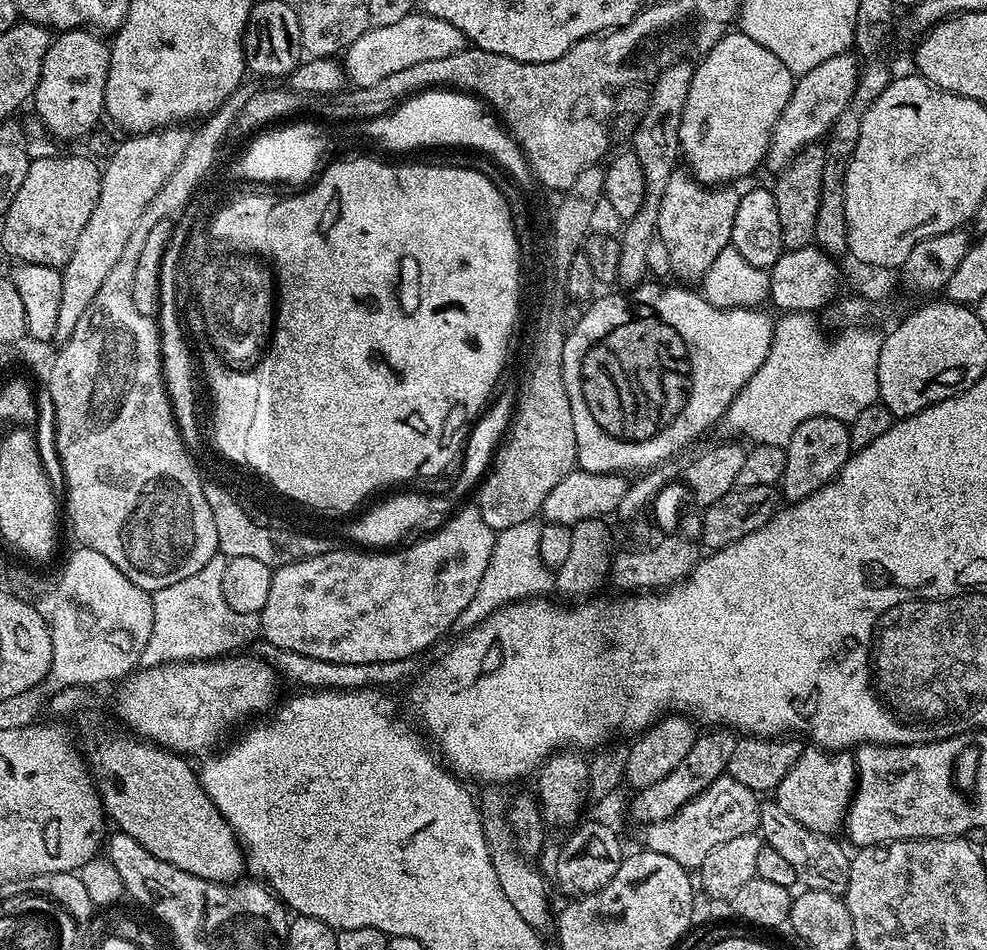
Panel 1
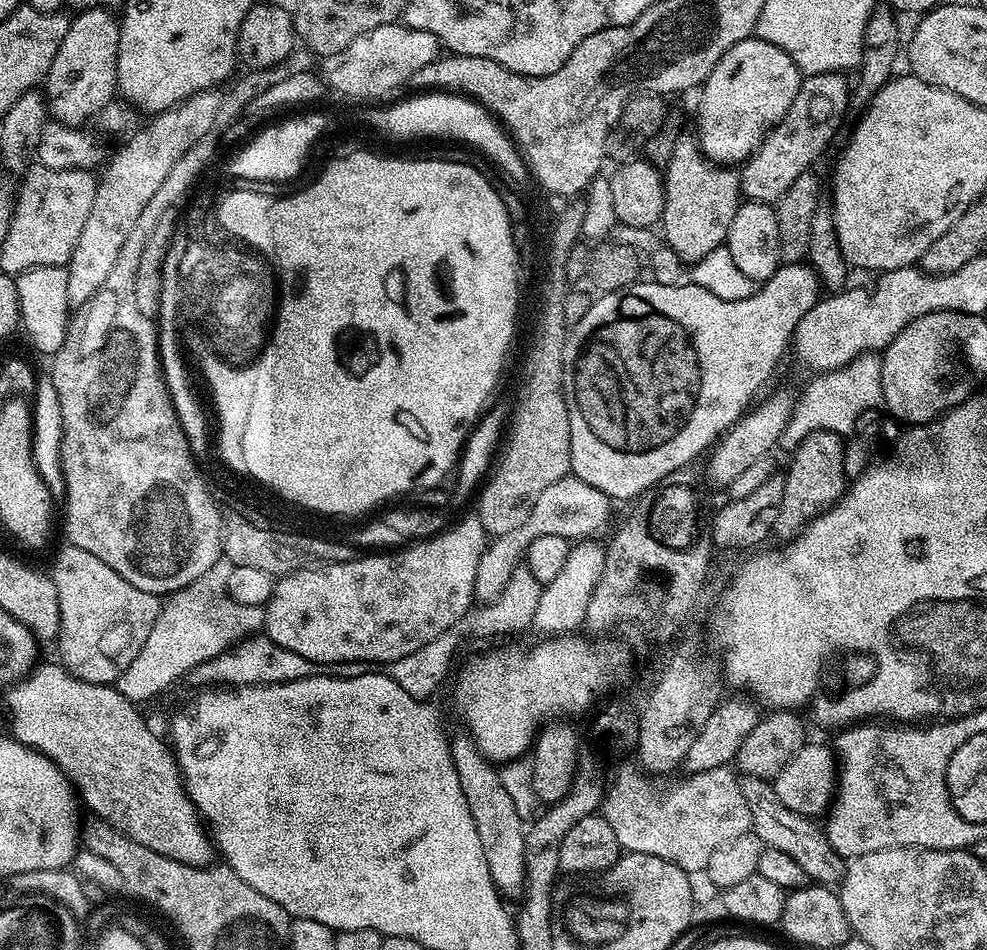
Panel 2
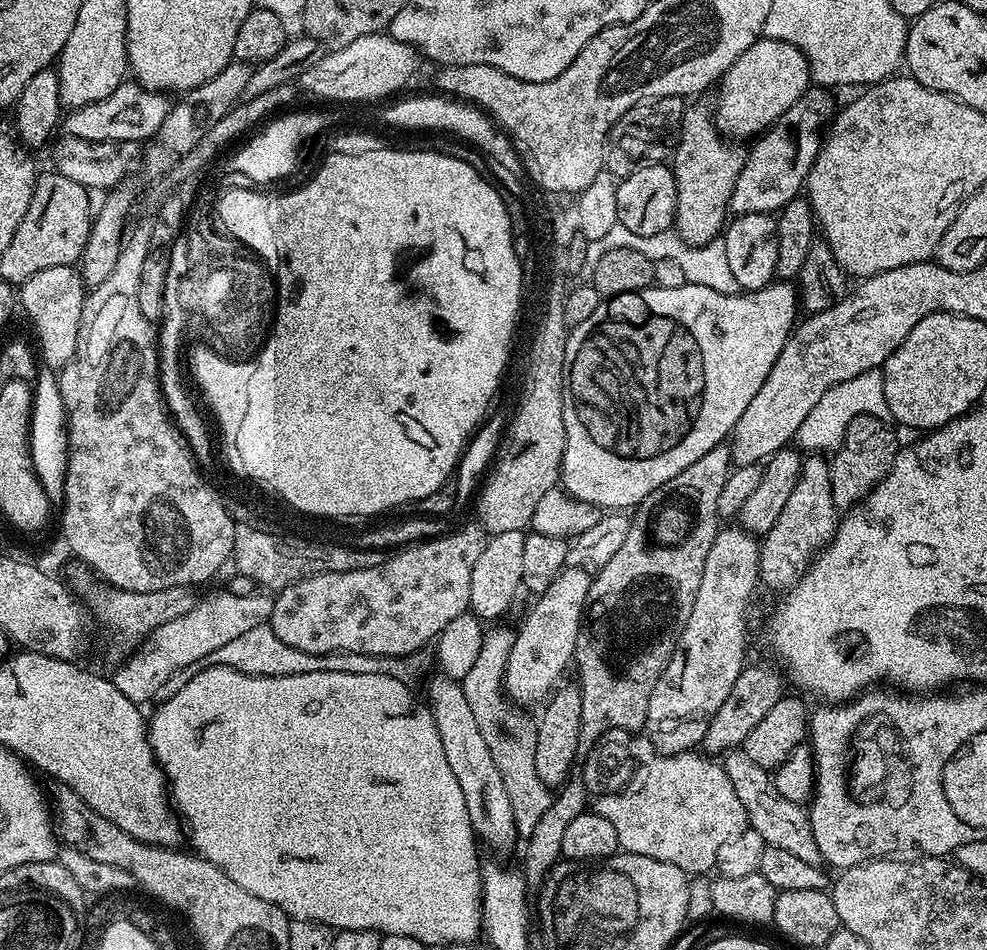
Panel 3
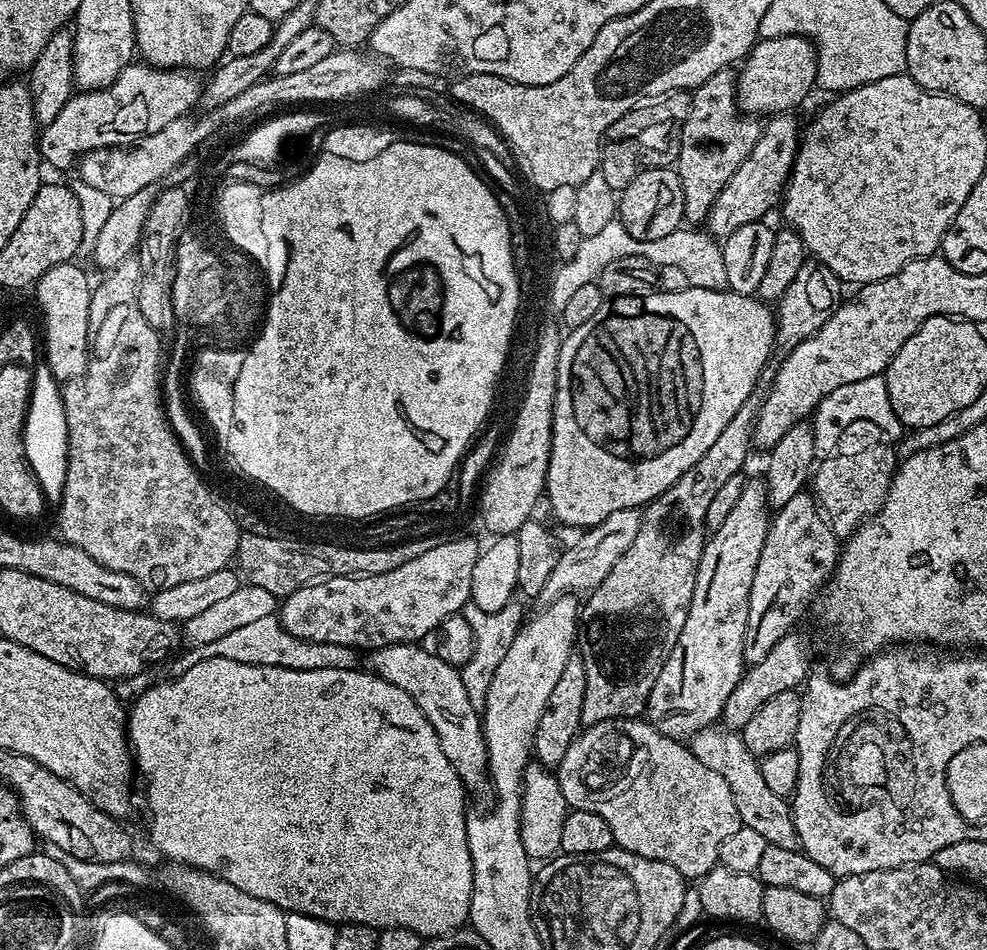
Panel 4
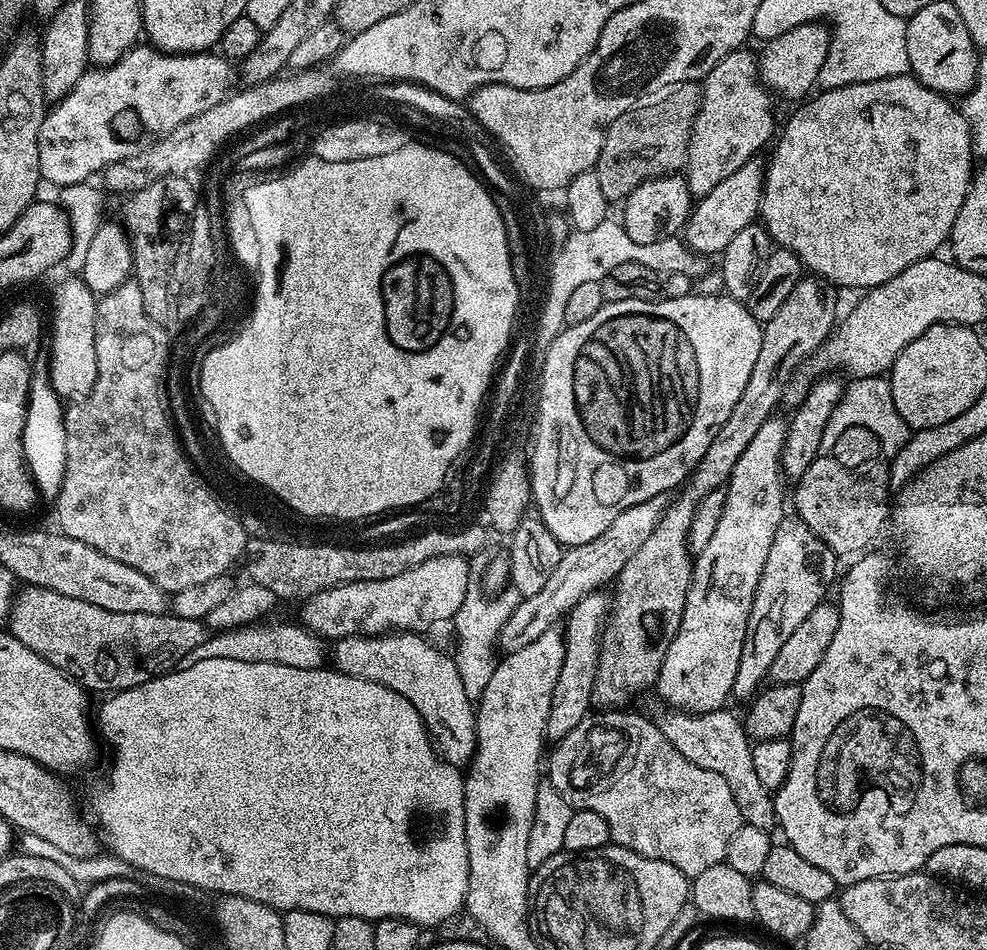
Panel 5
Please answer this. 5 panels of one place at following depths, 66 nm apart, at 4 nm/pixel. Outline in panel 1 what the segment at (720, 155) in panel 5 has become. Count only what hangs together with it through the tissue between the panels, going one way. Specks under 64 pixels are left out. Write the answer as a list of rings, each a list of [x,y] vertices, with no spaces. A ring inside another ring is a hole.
[[[684,170],[670,174],[666,194],[662,194],[662,206],[658,206],[656,236],[666,242],[672,276],[677,281],[703,281],[706,270],[714,266],[714,258],[718,258],[718,254],[722,254],[722,250],[731,245],[734,214],[741,197],[741,193],[734,189],[732,186],[699,184]]]

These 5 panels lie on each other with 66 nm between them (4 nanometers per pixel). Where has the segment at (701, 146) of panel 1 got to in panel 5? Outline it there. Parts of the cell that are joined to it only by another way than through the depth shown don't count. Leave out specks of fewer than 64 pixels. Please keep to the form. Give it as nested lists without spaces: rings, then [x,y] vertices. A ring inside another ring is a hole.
[[[824,22],[794,26],[786,30],[786,34],[778,34],[778,38],[763,45],[764,53],[759,53],[760,83],[777,97],[780,95],[795,102],[803,101],[817,87],[831,40],[829,25]]]

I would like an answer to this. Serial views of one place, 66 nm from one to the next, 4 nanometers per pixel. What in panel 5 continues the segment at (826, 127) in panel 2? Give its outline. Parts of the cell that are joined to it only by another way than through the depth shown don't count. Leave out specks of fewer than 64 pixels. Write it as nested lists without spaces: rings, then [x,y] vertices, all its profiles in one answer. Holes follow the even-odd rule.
[[[759,159],[747,160],[730,178],[718,182],[710,194],[699,197],[695,201],[694,207],[688,213],[688,221],[682,229],[682,239],[697,256],[705,258],[715,257],[730,246],[734,234],[738,230],[746,230],[760,215],[760,196],[764,192],[764,172],[765,165],[759,164]],[[716,252],[716,253],[715,253]]]

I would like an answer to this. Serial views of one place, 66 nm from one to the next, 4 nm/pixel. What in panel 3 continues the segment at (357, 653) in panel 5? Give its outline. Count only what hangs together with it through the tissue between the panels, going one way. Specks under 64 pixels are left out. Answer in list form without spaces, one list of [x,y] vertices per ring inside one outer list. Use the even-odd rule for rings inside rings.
[[[436,674],[428,684],[426,707],[432,712],[434,726],[438,726],[438,738],[442,738],[446,763],[454,773],[454,778],[458,778],[458,786],[466,797],[466,814],[470,814],[470,822],[477,837],[483,843],[485,840],[496,852],[510,851],[518,843],[513,807],[506,794],[502,775],[494,766],[493,755],[482,738],[482,730],[478,730],[461,685],[448,676]]]

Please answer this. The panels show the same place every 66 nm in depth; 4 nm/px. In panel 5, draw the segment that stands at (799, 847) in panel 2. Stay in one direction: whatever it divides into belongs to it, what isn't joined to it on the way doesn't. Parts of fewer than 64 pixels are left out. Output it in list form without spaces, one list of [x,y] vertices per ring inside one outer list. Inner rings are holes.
[[[667,706],[661,707],[661,712],[654,716],[658,730],[694,766],[702,766],[702,770],[714,770],[714,774],[722,774],[726,778],[726,786],[730,786],[730,794],[734,794],[734,802],[738,802],[741,821],[750,826],[767,828],[777,827],[776,811],[772,809],[773,793],[754,774],[754,758],[752,744],[744,732],[744,725],[739,715],[717,710],[714,712],[681,712]]]

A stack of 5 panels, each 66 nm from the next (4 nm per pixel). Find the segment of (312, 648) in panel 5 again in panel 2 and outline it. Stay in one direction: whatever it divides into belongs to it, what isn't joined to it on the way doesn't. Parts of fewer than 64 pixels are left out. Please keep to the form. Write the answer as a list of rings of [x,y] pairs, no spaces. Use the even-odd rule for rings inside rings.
[[[526,566],[517,567],[510,582],[506,582],[498,599],[469,608],[467,614],[456,623],[455,628],[438,634],[438,638],[434,638],[434,642],[426,642],[426,646],[422,646],[422,650],[414,650],[414,654],[406,654],[406,658],[398,658],[387,664],[388,676],[394,678],[394,682],[398,682],[398,686],[402,686],[402,690],[406,690],[406,694],[410,694],[410,698],[427,701],[428,695],[443,682],[444,675],[448,672],[448,659],[455,652],[456,643],[460,640],[458,633],[461,632],[464,636],[477,636],[480,640],[488,640],[491,636],[508,636],[511,632],[531,629],[533,627],[532,619],[538,610],[541,587],[538,578],[534,578],[534,574],[530,574],[530,570]],[[262,632],[240,640],[234,647],[228,648],[208,662],[200,663],[185,676],[185,683],[193,688],[204,688],[217,684],[243,686],[246,684],[281,684],[282,682],[298,682],[298,678],[311,676],[341,676],[342,678],[358,678],[358,674],[369,672],[369,665],[362,662],[338,662],[337,664],[319,664],[310,658],[302,658],[302,654],[294,654],[294,650],[286,650],[286,646],[278,646]]]

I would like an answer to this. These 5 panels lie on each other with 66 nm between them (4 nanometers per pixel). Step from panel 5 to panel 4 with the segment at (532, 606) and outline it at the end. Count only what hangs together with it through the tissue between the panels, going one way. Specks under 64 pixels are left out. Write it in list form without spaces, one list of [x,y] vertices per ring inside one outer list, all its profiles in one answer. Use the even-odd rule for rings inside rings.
[[[641,509],[614,510],[614,514],[610,514],[610,518],[606,518],[602,523],[596,524],[590,529],[581,531],[577,535],[580,537],[577,538],[576,544],[570,545],[569,548],[567,545],[561,551],[558,566],[554,566],[546,586],[542,586],[539,599],[551,602],[560,596],[587,594],[593,588],[597,588],[602,582],[602,578],[606,578],[606,574],[610,574],[610,570],[614,570],[614,562],[618,562],[618,558],[622,558],[622,554],[626,554],[626,550],[630,550],[634,538],[638,538],[641,519]]]

